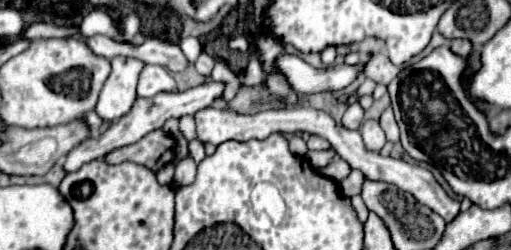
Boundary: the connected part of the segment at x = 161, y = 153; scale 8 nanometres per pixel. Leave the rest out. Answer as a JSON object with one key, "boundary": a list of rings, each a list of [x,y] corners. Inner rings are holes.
{"boundary":[[[162,130],[150,132],[148,136],[144,136],[142,140],[138,140],[132,146],[124,146],[118,150],[112,150],[104,160],[108,160],[110,164],[118,164],[118,162],[138,162],[142,166],[148,166],[150,170],[158,172],[162,166],[166,166],[168,162],[172,162],[174,158],[174,138],[164,134]]]}

